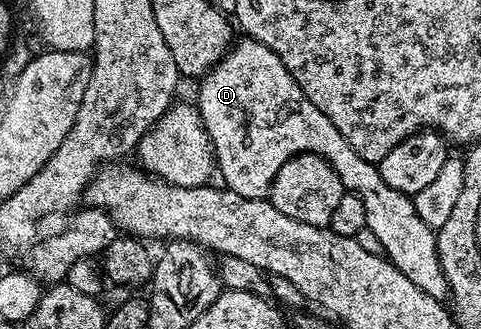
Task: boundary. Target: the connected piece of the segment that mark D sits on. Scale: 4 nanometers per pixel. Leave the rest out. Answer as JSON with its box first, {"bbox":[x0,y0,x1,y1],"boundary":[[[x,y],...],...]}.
{"bbox":[194,36,449,300],"boundary":[[[244,36],[233,41],[232,49],[213,70],[199,79],[200,95],[194,98],[200,118],[208,135],[212,137],[212,149],[216,151],[219,177],[227,189],[247,198],[267,198],[278,168],[299,154],[317,154],[332,165],[342,180],[345,191],[359,196],[366,204],[368,230],[378,236],[384,249],[383,257],[410,280],[426,296],[441,300],[449,297],[448,281],[442,272],[442,264],[436,247],[436,230],[427,226],[415,212],[413,199],[407,194],[390,188],[380,175],[375,162],[367,162],[330,124],[326,116],[302,92],[302,88],[290,76],[286,64],[258,40]]]}

